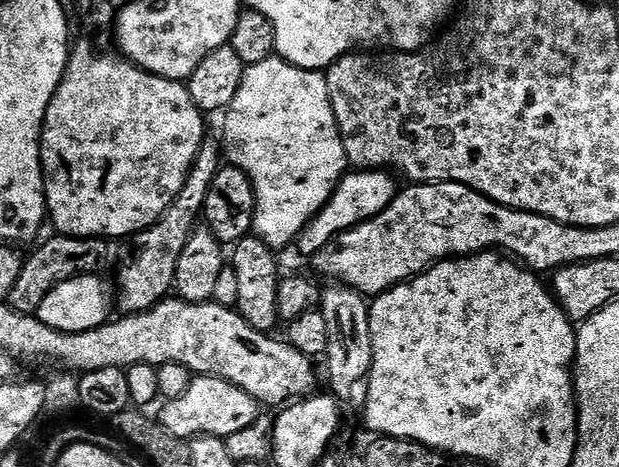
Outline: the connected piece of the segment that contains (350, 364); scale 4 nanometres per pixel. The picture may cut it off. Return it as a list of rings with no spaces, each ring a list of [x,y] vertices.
[[[331,284],[328,286],[331,287],[328,290],[326,287],[321,294],[321,309],[325,316],[325,325],[329,328],[329,348],[325,355],[327,378],[331,381],[329,390],[348,411],[351,409],[359,412],[362,411],[364,404],[367,403],[367,393],[369,392],[367,377],[371,374],[371,365],[373,364],[373,336],[371,335],[369,302],[364,295],[359,294],[352,286],[342,284]]]

